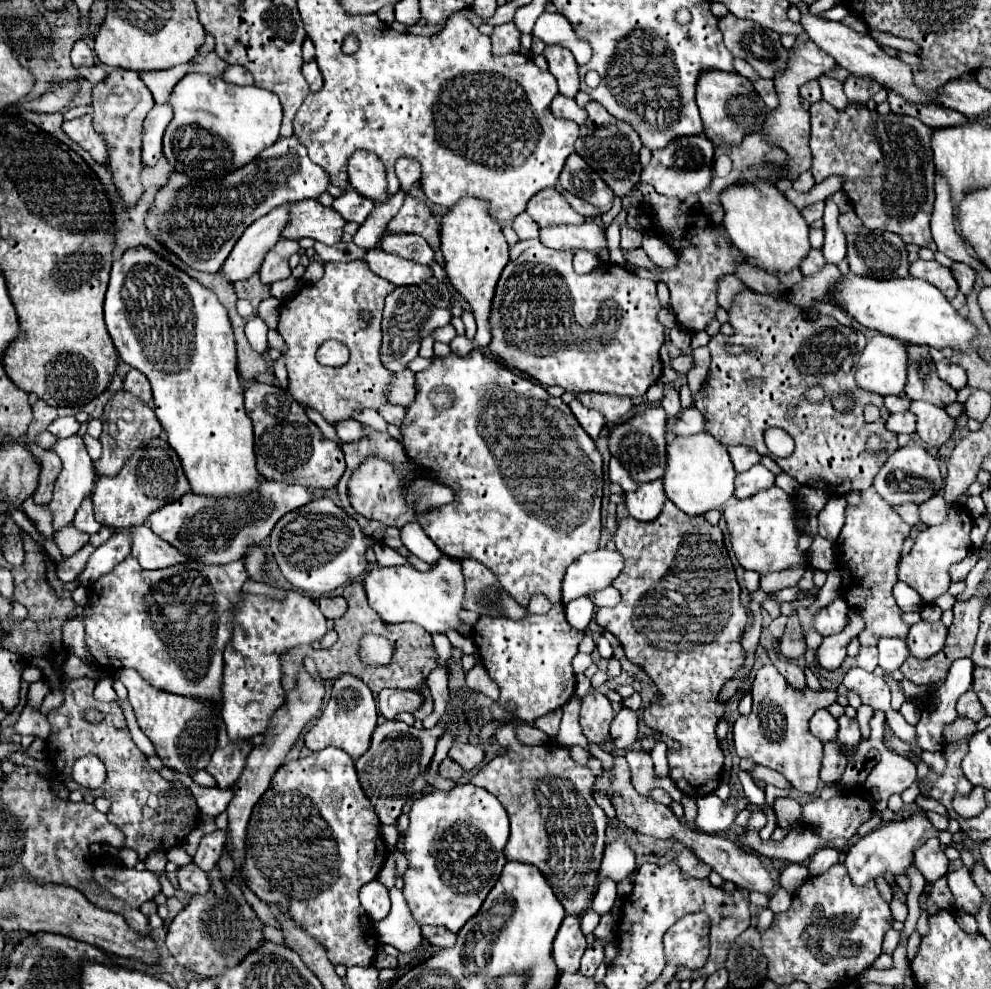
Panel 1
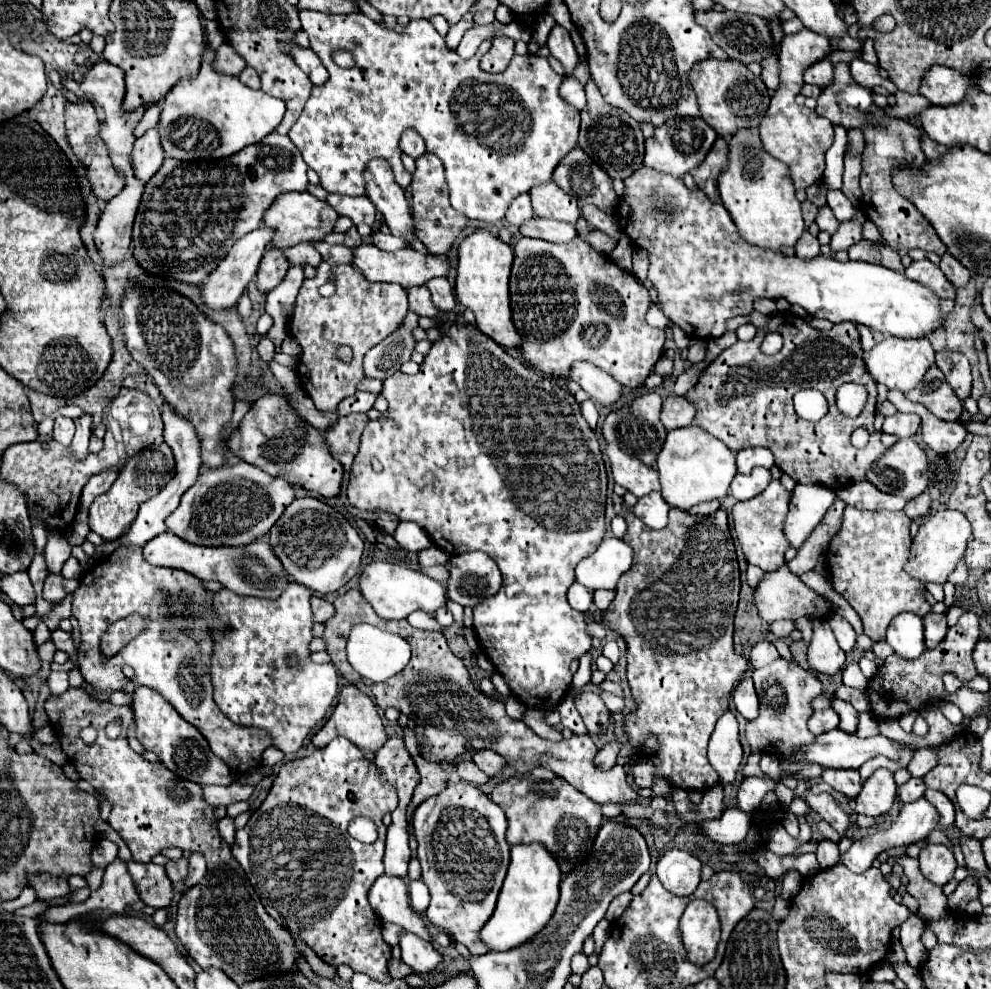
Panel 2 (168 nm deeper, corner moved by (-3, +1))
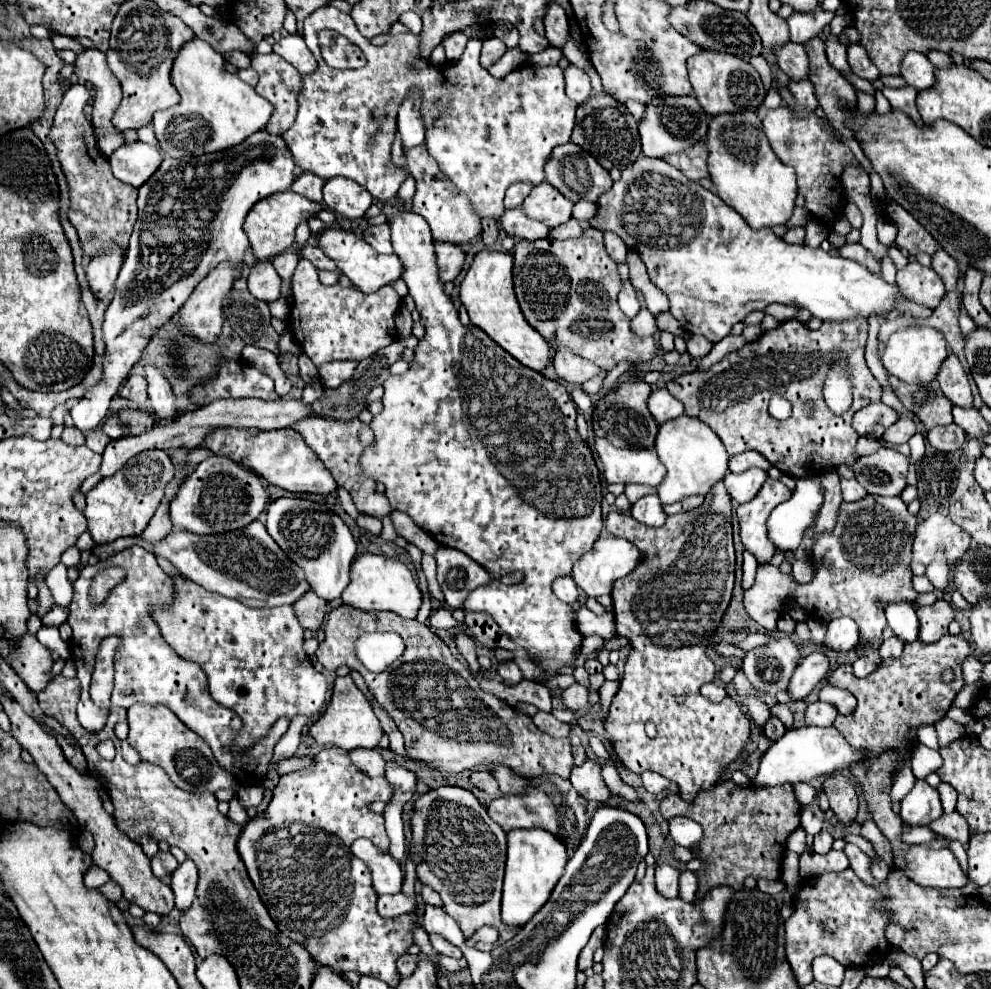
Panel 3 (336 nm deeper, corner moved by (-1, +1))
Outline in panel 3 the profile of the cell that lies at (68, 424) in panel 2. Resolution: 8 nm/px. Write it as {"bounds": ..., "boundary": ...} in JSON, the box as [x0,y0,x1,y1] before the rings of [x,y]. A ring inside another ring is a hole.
{"bounds":[62,427,86,445],"boundary":[[[66,427],[62,433],[62,441],[68,445],[84,445],[86,443],[86,435],[80,433],[76,427]]]}

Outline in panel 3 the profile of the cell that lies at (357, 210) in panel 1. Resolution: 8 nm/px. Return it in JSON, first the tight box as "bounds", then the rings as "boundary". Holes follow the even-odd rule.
{"bounds":[324,177,372,219],"boundary":[[[332,177],[324,185],[324,203],[348,219],[360,219],[372,205],[372,195],[352,179]]]}

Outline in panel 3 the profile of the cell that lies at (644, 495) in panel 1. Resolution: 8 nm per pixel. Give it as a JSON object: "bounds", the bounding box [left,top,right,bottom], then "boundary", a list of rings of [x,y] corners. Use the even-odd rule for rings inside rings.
{"bounds":[632,495,666,527],"boundary":[[[646,495],[632,505],[632,517],[644,525],[660,527],[660,525],[664,525],[666,513],[662,509],[658,495]]]}

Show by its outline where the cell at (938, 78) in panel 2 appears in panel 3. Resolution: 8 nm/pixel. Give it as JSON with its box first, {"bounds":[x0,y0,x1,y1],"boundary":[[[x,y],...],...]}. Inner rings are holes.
{"bounds":[900,51,934,91],"boundary":[[[908,51],[902,59],[900,73],[908,85],[916,87],[918,91],[930,89],[934,85],[934,65],[928,61],[924,53]]]}

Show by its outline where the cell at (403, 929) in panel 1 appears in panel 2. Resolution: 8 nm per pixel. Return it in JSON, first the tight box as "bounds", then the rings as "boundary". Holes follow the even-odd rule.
{"bounds":[398,929,442,973],"boundary":[[[402,929],[398,945],[402,949],[402,961],[418,973],[428,973],[442,961],[442,955],[432,947],[430,941],[424,941],[406,929]]]}

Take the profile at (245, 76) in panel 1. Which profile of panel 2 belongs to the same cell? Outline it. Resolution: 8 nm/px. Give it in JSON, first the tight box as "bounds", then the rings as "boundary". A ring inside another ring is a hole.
{"bounds":[238,67,260,89],"boundary":[[[244,67],[244,71],[238,75],[238,79],[248,85],[250,89],[260,89],[260,77],[252,67]]]}

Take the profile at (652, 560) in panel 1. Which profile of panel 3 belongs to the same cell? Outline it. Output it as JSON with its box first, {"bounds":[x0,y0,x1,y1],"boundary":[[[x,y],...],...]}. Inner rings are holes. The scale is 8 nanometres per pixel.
{"bounds":[604,481,750,799],"boundary":[[[718,481],[718,483],[708,491],[708,495],[706,495],[706,499],[704,499],[704,503],[702,503],[700,507],[696,507],[696,509],[692,509],[692,511],[668,515],[668,517],[666,517],[666,523],[664,523],[662,527],[648,527],[648,525],[636,523],[628,513],[618,513],[618,511],[614,511],[614,513],[610,513],[610,515],[606,517],[606,529],[608,529],[612,535],[624,537],[624,539],[632,541],[634,545],[638,545],[638,547],[642,549],[642,553],[644,553],[644,561],[642,561],[642,565],[640,565],[636,571],[632,571],[632,573],[626,575],[624,579],[618,579],[618,581],[614,583],[614,589],[612,589],[616,633],[622,635],[622,637],[626,637],[626,639],[632,643],[634,649],[632,649],[632,653],[630,653],[630,657],[628,657],[628,661],[626,661],[626,671],[624,671],[624,677],[622,677],[622,681],[620,681],[618,693],[616,693],[614,699],[612,699],[610,715],[608,715],[608,721],[604,723],[604,729],[606,729],[608,735],[610,735],[610,743],[612,743],[614,753],[620,757],[620,761],[624,763],[626,769],[630,769],[630,771],[634,771],[634,773],[644,773],[644,771],[660,773],[662,777],[666,777],[668,781],[672,781],[672,783],[676,783],[676,785],[680,787],[680,795],[682,795],[684,799],[692,799],[692,797],[696,797],[696,793],[698,793],[700,789],[710,789],[712,785],[716,785],[718,775],[720,775],[720,769],[726,767],[728,763],[732,763],[732,761],[740,755],[740,751],[744,749],[744,745],[746,745],[746,741],[748,741],[748,735],[750,735],[750,721],[748,721],[748,715],[742,713],[740,705],[738,705],[734,699],[726,697],[724,701],[714,703],[714,701],[708,701],[706,697],[700,695],[700,687],[702,687],[704,683],[710,683],[710,681],[716,679],[716,667],[714,667],[714,663],[708,659],[706,651],[708,651],[708,647],[712,645],[712,641],[714,641],[714,637],[716,637],[716,629],[718,629],[718,625],[720,625],[720,619],[722,619],[724,611],[728,609],[728,603],[730,603],[730,597],[732,597],[732,587],[734,587],[734,545],[732,545],[732,505],[730,505],[730,495],[728,495],[728,491],[726,491],[726,487],[724,487],[724,481]],[[678,695],[686,695],[686,703],[682,703],[682,705],[676,703],[676,697],[678,697]],[[650,719],[652,719],[652,721],[656,723],[656,727],[658,727],[656,739],[648,739],[646,733],[644,733],[644,723],[650,721]]]}

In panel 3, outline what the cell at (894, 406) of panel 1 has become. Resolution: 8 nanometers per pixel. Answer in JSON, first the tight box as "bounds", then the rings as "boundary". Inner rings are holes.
{"bounds":[852,401,898,441],"boundary":[[[878,401],[878,403],[870,403],[864,409],[856,411],[852,419],[852,427],[860,437],[880,441],[884,431],[896,421],[898,421],[898,413],[892,407]]]}

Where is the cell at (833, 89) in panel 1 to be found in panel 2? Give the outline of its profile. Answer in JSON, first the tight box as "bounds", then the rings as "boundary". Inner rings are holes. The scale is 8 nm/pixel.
{"bounds":[804,61,834,89],"boundary":[[[820,61],[818,65],[812,65],[806,71],[804,81],[806,83],[812,83],[812,85],[818,85],[820,89],[826,89],[834,81],[834,67],[830,65],[830,61]]]}

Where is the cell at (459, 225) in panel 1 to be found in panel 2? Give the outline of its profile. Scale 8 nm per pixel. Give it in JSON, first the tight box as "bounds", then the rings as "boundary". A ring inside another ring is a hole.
{"bounds":[456,229,518,347],"boundary":[[[474,229],[458,245],[458,269],[456,269],[456,297],[458,301],[474,311],[476,327],[494,339],[502,347],[516,347],[518,333],[514,333],[514,323],[510,321],[510,293],[508,277],[514,259],[512,245],[504,243],[498,235],[492,235],[488,229]]]}

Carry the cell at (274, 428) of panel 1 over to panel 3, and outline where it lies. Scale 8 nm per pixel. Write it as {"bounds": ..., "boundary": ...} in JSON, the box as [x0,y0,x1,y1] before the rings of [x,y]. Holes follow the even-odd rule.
{"bounds":[204,429,336,495],"boundary":[[[214,429],[204,439],[204,445],[214,455],[224,455],[236,461],[238,465],[256,471],[270,485],[282,487],[290,493],[320,493],[328,495],[336,491],[336,481],[322,465],[322,461],[308,449],[304,439],[294,429],[276,429],[276,431],[258,431],[258,429]]]}

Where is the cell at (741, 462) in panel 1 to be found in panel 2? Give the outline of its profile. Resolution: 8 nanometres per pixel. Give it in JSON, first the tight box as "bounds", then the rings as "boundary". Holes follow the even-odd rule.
{"bounds":[736,447,774,475],"boundary":[[[746,447],[746,449],[740,449],[736,453],[736,467],[738,467],[740,473],[746,475],[758,465],[762,465],[766,469],[770,469],[774,465],[774,457],[768,449],[764,449],[764,447]]]}

